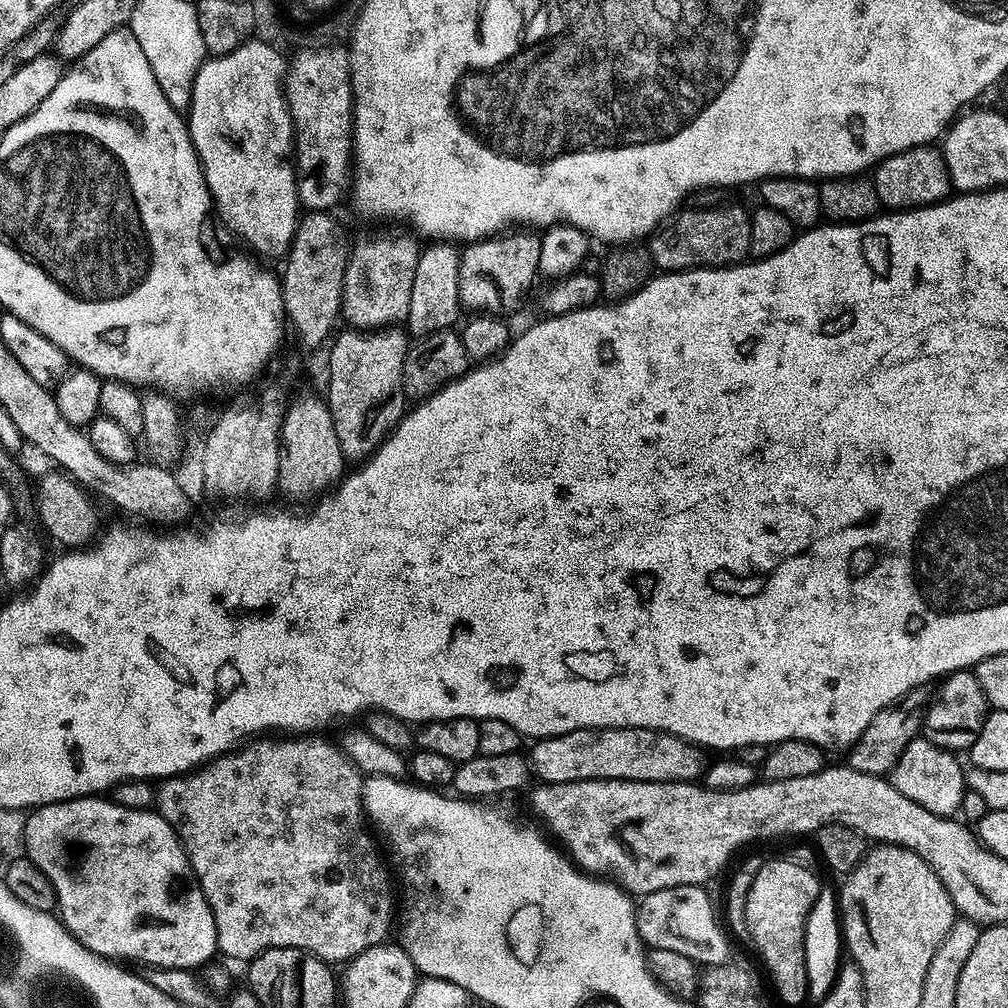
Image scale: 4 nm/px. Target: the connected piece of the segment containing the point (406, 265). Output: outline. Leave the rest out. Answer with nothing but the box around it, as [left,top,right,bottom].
[343,232,422,330]

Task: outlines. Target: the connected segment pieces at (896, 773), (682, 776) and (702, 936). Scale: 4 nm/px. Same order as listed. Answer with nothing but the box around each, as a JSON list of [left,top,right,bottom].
[[890,738,966,817],[526,728,706,784],[636,884,730,968]]

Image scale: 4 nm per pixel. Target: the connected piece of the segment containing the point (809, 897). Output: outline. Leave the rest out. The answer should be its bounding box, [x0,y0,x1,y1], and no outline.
[746,859,822,1004]

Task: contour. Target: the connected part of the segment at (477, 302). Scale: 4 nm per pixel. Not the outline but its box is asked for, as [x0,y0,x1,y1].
[458,230,540,314]

